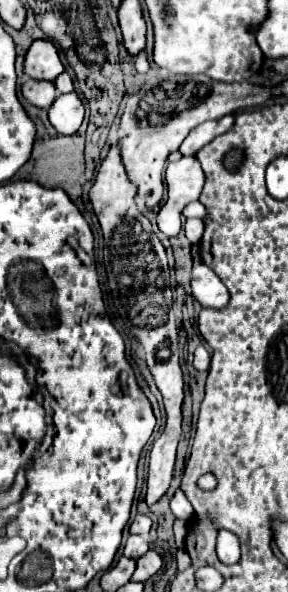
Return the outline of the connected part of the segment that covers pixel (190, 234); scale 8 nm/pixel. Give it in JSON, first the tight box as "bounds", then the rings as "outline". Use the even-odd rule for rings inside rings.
{"bounds":[184,220,204,244],"outline":[[[186,220],[184,232],[192,244],[198,244],[202,238],[202,232],[204,232],[204,222],[202,220]]]}

